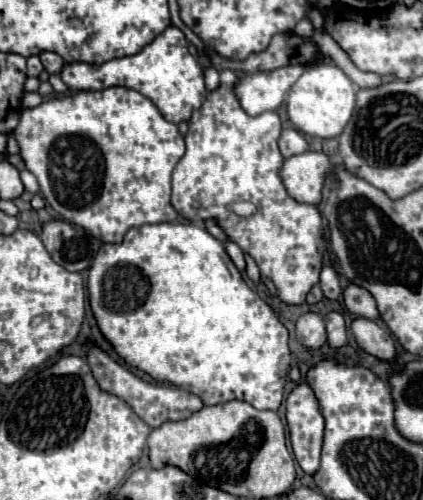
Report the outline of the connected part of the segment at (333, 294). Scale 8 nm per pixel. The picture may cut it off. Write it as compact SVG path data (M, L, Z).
M324 267L322 269L322 275L320 275L320 287L324 291L324 295L330 299L330 301L336 301L342 293L342 287L338 283L338 275L332 267Z

